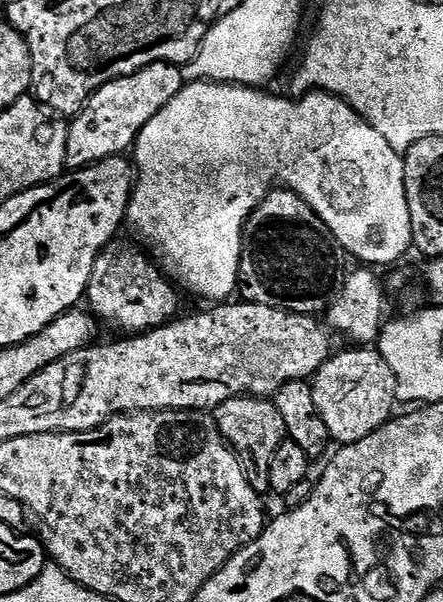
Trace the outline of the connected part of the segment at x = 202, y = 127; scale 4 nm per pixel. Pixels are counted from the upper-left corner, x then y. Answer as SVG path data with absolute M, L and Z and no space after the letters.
M204 80L190 81L182 85L180 92L142 128L135 143L137 162L135 158L135 181L133 195L129 198L127 226L130 226L142 238L140 241L147 247L153 261L174 283L182 287L185 285L191 293L198 294L201 298L210 298L210 303L213 304L224 303L238 293L241 273L241 237L245 231L245 222L251 216L251 212L256 210L258 204L276 186L293 190L301 195L301 199L321 217L323 224L327 224L327 228L336 236L341 247L345 249L346 255L353 257L354 254L361 261L358 263L368 264L373 268L389 266L392 262L399 261L405 253L410 253L413 245L411 212L405 191L405 160L398 150L391 148L391 144L387 144L387 140L383 140L383 136L375 132L372 124L355 113L343 99L327 94L324 90L302 93L297 96L301 98L295 99L294 102L289 98L276 98L273 94L264 94L265 92L264 89L251 86Z

